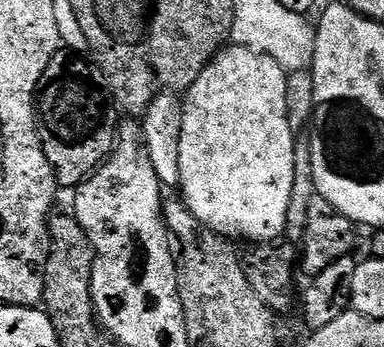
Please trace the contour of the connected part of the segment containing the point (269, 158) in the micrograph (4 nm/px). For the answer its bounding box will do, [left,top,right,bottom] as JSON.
[179,45,295,245]

